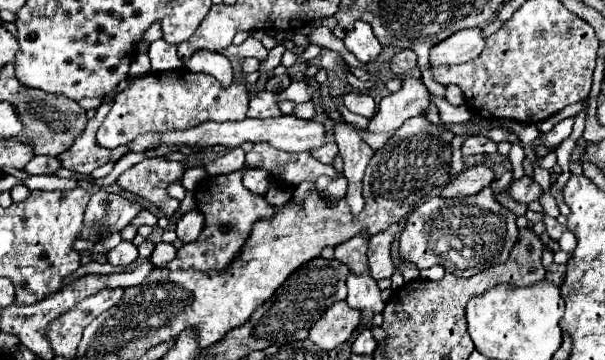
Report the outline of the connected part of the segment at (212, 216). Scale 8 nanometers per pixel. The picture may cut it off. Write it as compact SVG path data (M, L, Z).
M233 171L227 175L217 175L217 177L207 177L195 187L195 199L197 199L197 209L205 215L205 227L201 235L193 241L183 245L177 251L177 257L169 263L165 263L159 269L195 269L195 271L223 271L227 269L235 257L239 257L243 245L247 243L253 225L261 219L271 219L275 215L275 209L265 201L265 197L251 193L243 183L241 183L243 173Z

